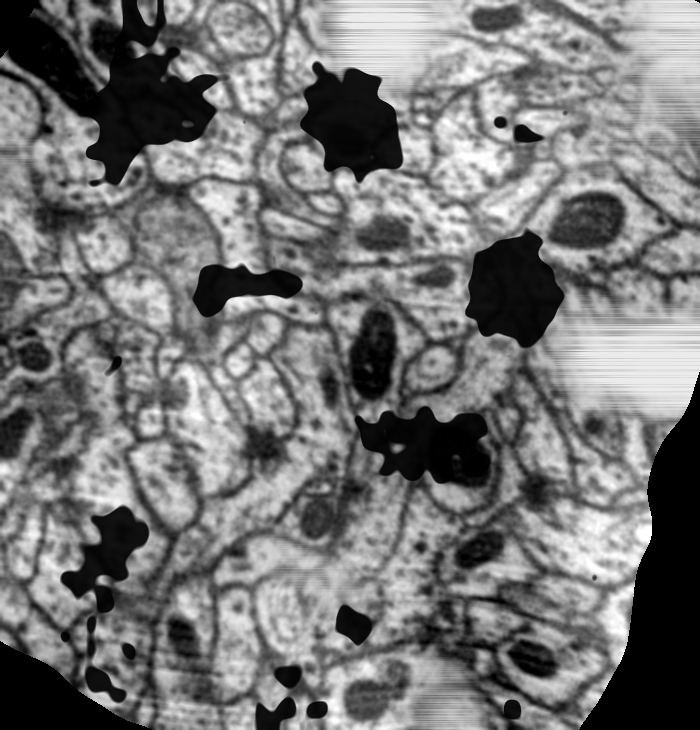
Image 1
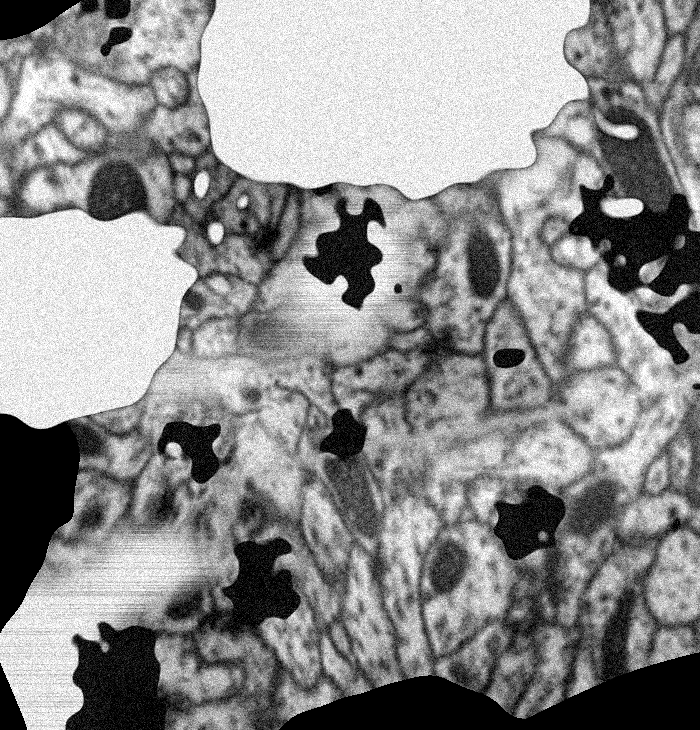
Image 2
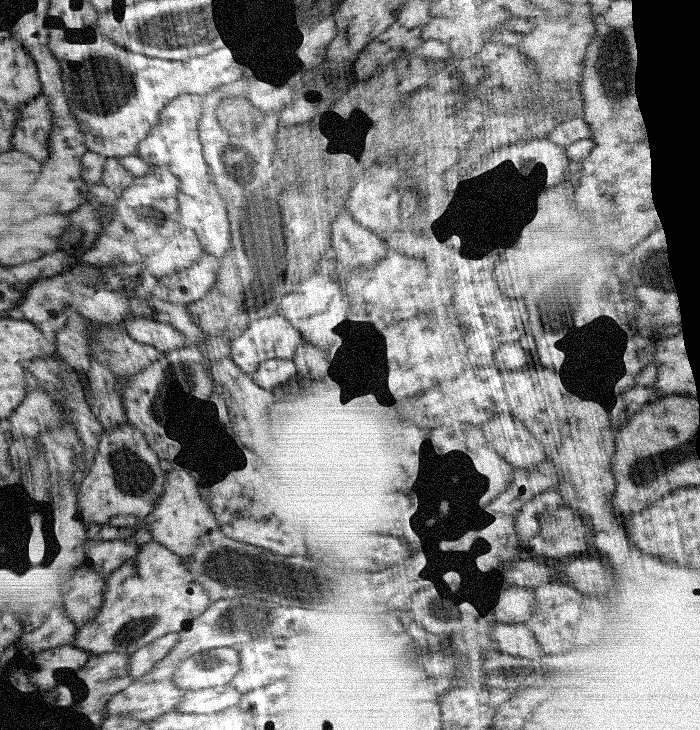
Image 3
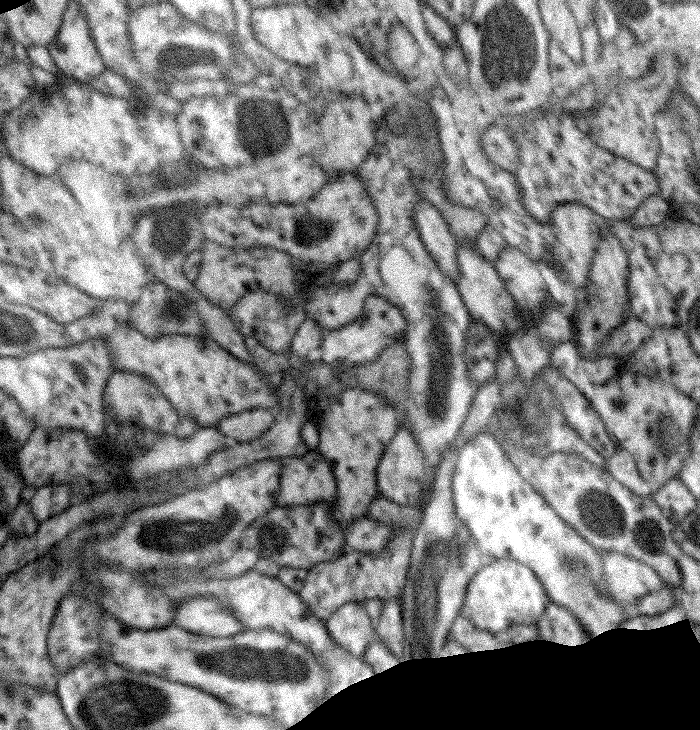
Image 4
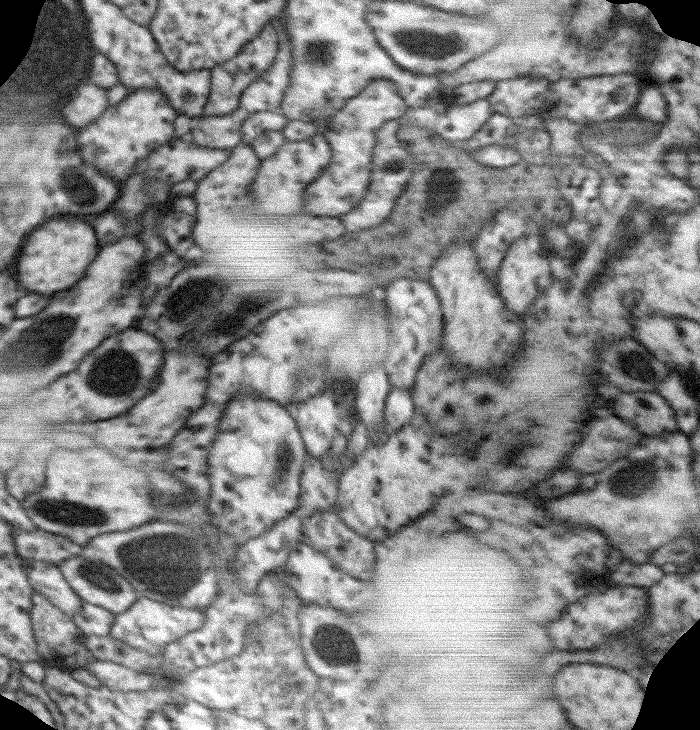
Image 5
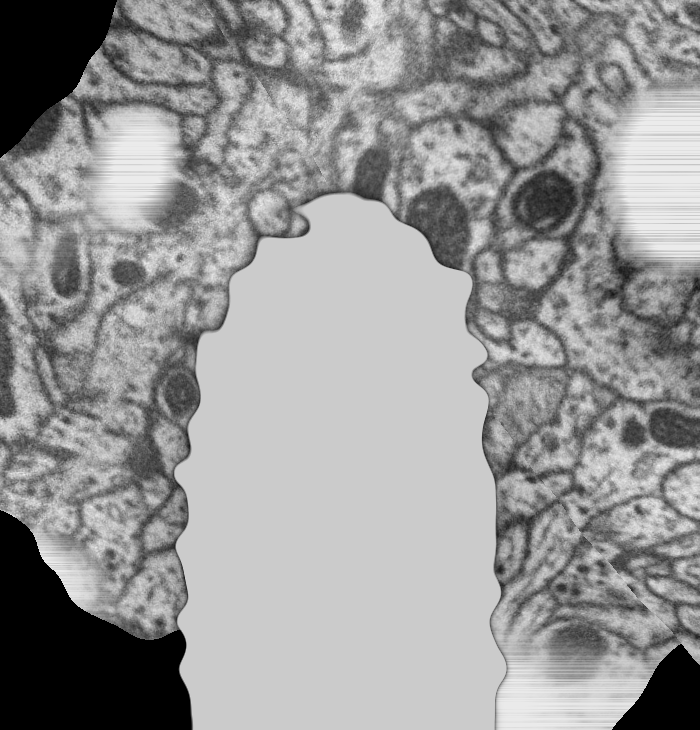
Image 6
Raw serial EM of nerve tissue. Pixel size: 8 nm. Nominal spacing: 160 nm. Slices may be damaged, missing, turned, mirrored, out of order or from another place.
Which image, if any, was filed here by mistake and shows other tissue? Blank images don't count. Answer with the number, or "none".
none

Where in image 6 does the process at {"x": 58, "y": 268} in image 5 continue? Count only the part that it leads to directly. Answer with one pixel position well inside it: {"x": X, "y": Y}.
{"x": 699, "y": 490}

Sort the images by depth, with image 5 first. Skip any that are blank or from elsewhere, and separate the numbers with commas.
5, 3, 2, 4, 1, 6

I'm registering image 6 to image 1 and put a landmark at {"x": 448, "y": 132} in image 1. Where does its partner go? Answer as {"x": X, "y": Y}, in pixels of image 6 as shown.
{"x": 514, "y": 71}

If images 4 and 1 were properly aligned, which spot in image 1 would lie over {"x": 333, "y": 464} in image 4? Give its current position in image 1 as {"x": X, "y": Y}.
{"x": 120, "y": 315}

